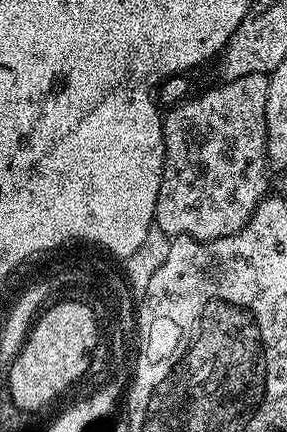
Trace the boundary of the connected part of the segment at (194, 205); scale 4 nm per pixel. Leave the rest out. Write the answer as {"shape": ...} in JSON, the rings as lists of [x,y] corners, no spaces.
{"shape":[[[250,74],[249,76],[241,76],[232,82],[220,81],[218,85],[213,87],[212,90],[205,91],[204,94],[197,95],[198,93],[196,93],[194,96],[188,97],[179,105],[170,107],[162,115],[163,179],[155,205],[154,225],[161,232],[170,235],[172,239],[181,237],[197,238],[201,242],[207,242],[211,238],[224,238],[230,234],[235,234],[250,220],[259,201],[266,198],[269,193],[269,187],[267,187],[269,167],[267,164],[267,149],[265,148],[265,140],[267,139],[265,136],[265,96],[269,96],[269,77],[266,74]]]}

